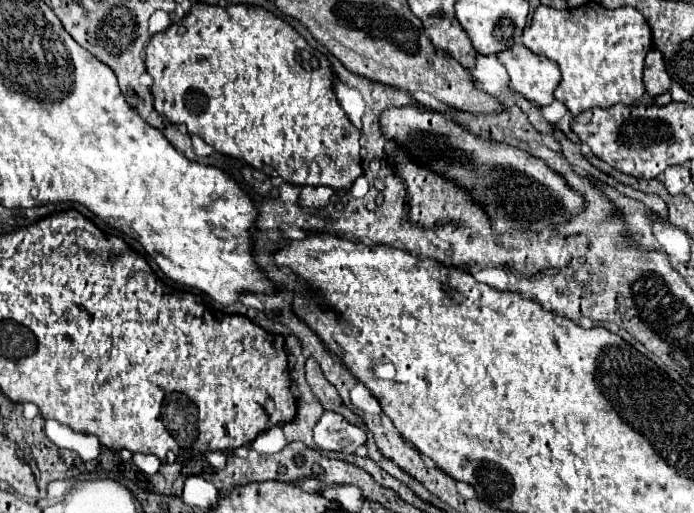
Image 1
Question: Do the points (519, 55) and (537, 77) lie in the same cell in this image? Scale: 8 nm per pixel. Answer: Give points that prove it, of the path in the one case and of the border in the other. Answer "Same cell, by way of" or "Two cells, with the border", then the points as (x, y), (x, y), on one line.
Same cell, by way of (529, 65)

